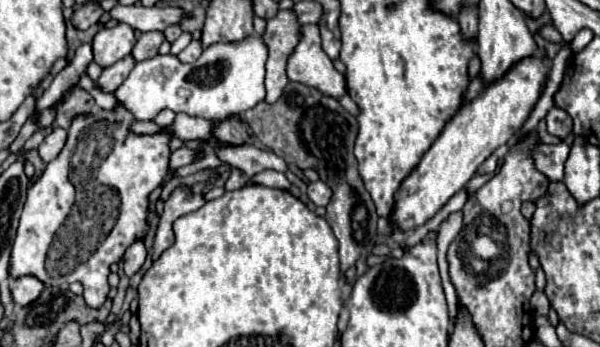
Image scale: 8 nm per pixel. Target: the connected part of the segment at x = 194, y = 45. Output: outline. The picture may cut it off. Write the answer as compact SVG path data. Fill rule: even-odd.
M192 40L192 42L178 54L178 58L180 58L182 62L194 62L200 54L202 54L202 42L200 42L200 40Z

